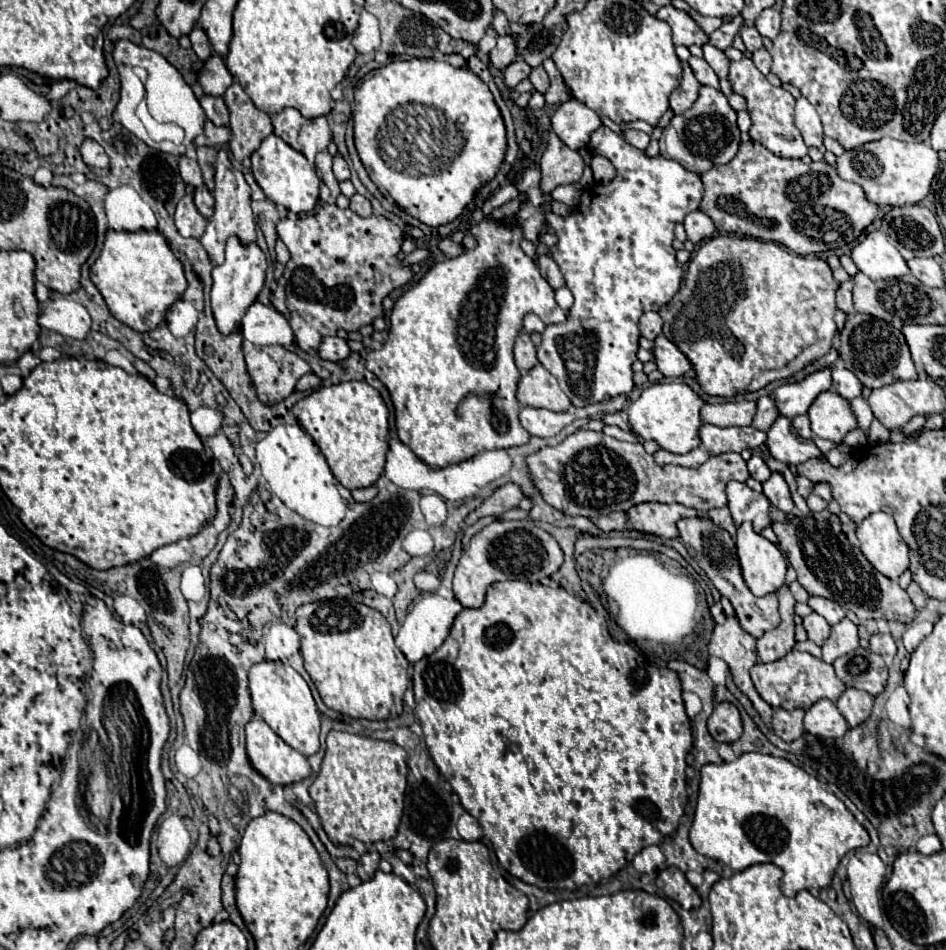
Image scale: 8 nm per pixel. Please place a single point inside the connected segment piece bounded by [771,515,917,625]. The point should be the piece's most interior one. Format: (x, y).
(827, 565)

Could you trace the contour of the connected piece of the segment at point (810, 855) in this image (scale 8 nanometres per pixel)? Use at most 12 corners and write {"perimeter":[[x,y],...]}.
{"perimeter":[[787,759],[701,769],[689,837],[781,891],[829,887],[869,833]]}

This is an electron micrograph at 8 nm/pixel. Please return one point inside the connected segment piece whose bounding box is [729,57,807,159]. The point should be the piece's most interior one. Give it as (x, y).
(772, 109)

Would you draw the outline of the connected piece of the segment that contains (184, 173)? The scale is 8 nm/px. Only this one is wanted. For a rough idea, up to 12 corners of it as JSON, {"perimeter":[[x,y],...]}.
{"perimeter":[[179,157],[179,171],[185,183],[203,185],[195,159]]}

